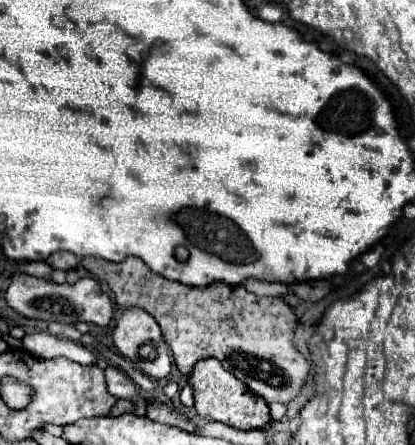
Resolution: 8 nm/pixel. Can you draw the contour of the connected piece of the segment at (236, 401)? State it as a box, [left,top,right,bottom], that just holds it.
[188,359,270,429]

